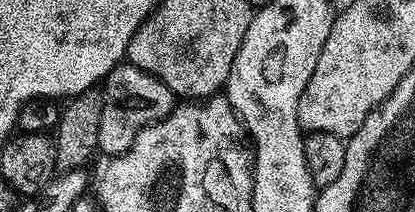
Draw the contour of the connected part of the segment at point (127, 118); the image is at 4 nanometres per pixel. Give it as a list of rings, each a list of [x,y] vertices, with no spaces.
[[[131,64],[115,66],[102,83],[102,93],[104,103],[102,120],[98,124],[96,148],[101,155],[104,153],[107,156],[125,154],[130,144],[134,144],[140,130],[166,117],[178,102],[177,95],[170,88],[166,88],[162,80]]]

